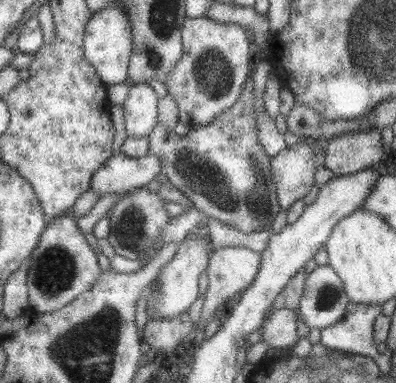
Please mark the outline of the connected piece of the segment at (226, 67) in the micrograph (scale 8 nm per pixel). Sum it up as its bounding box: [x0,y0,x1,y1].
[164,17,254,130]

